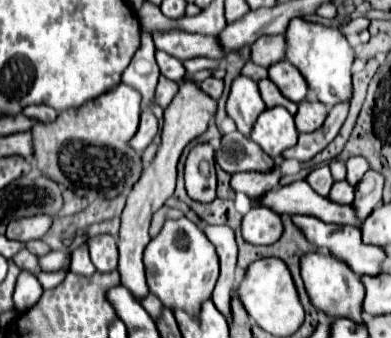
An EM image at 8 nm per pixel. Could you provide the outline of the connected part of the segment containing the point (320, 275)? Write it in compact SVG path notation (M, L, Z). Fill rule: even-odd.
M313 250L307 252L305 256L301 256L301 278L305 282L305 290L313 302L315 308L319 308L321 312L325 312L329 318L351 318L355 322L363 320L363 296L365 296L365 288L361 284L361 278L351 272L351 268L347 268L347 264L343 264L343 260L331 256L329 252L321 252L321 250Z

